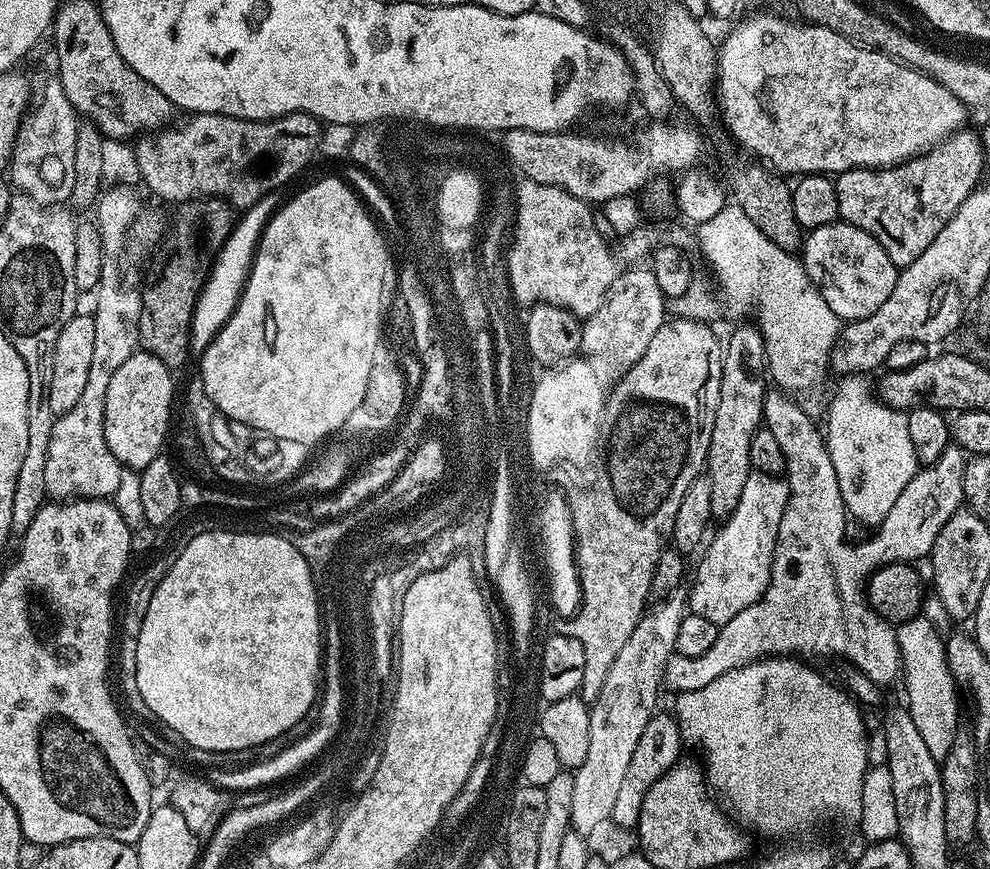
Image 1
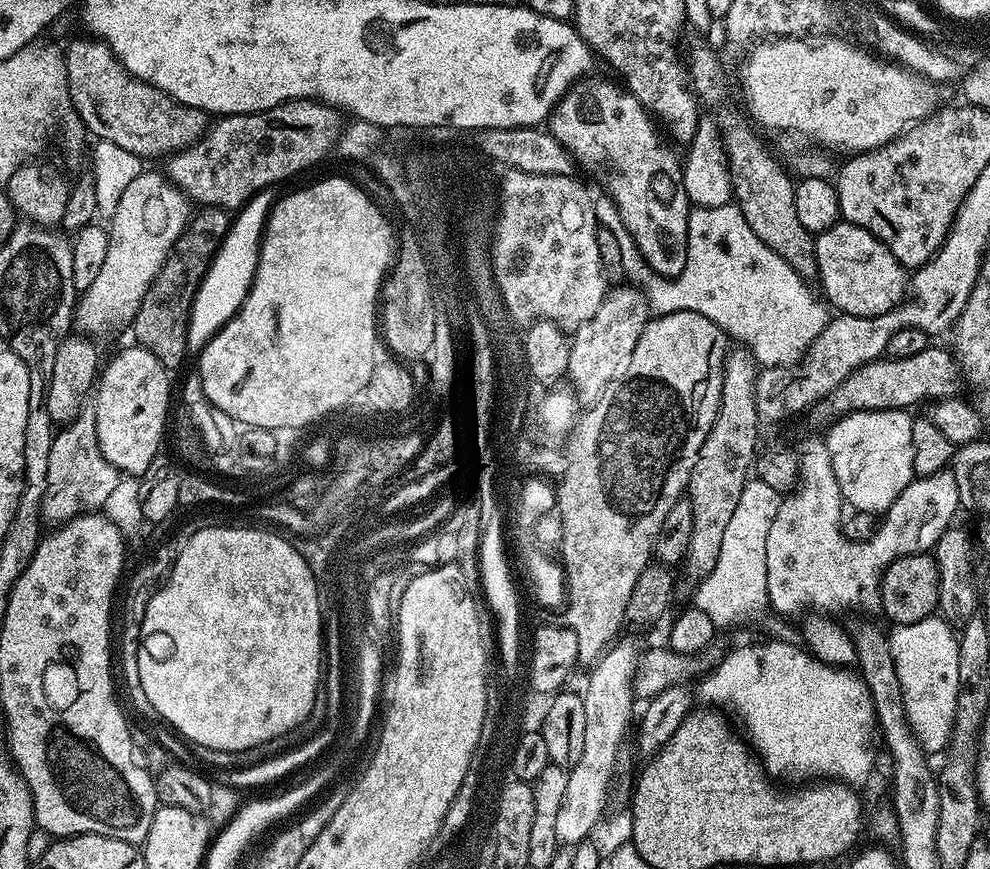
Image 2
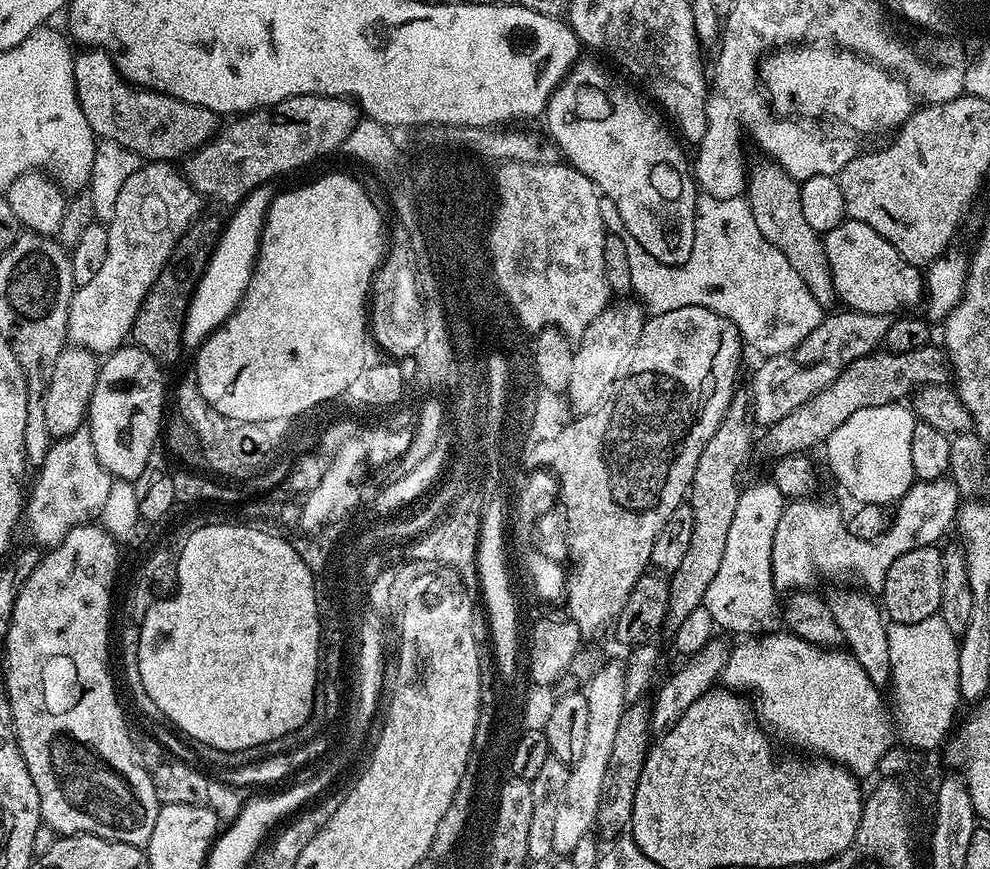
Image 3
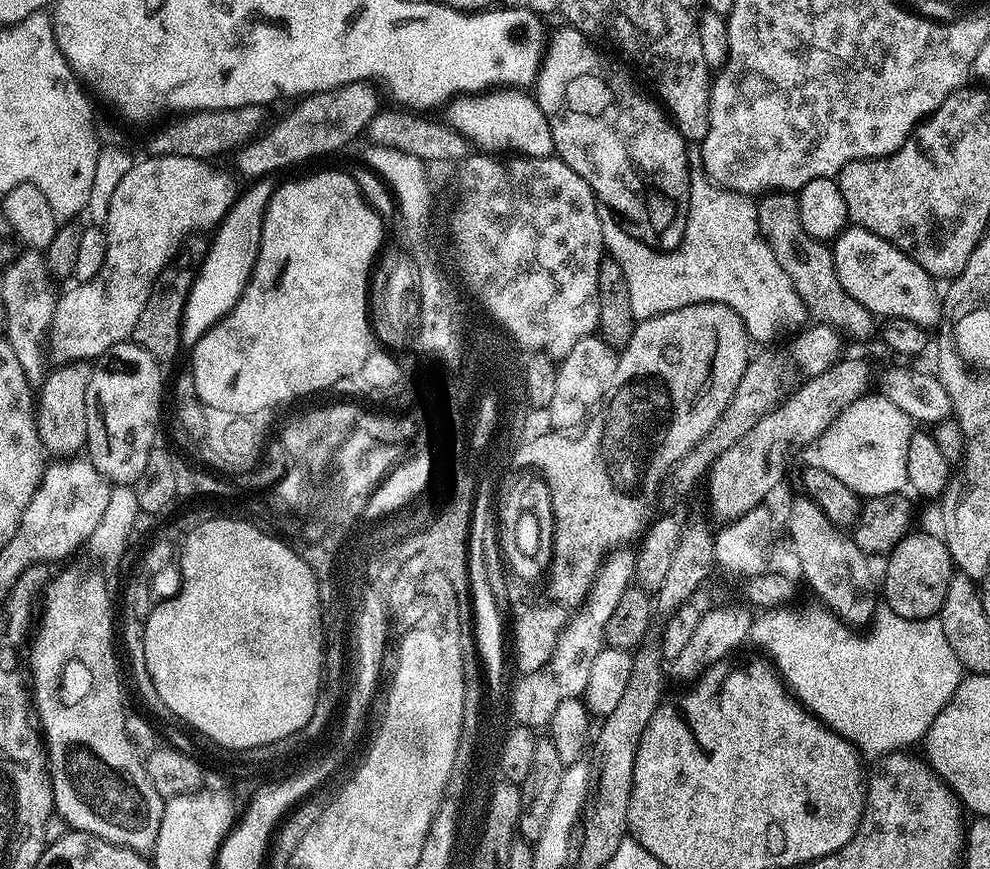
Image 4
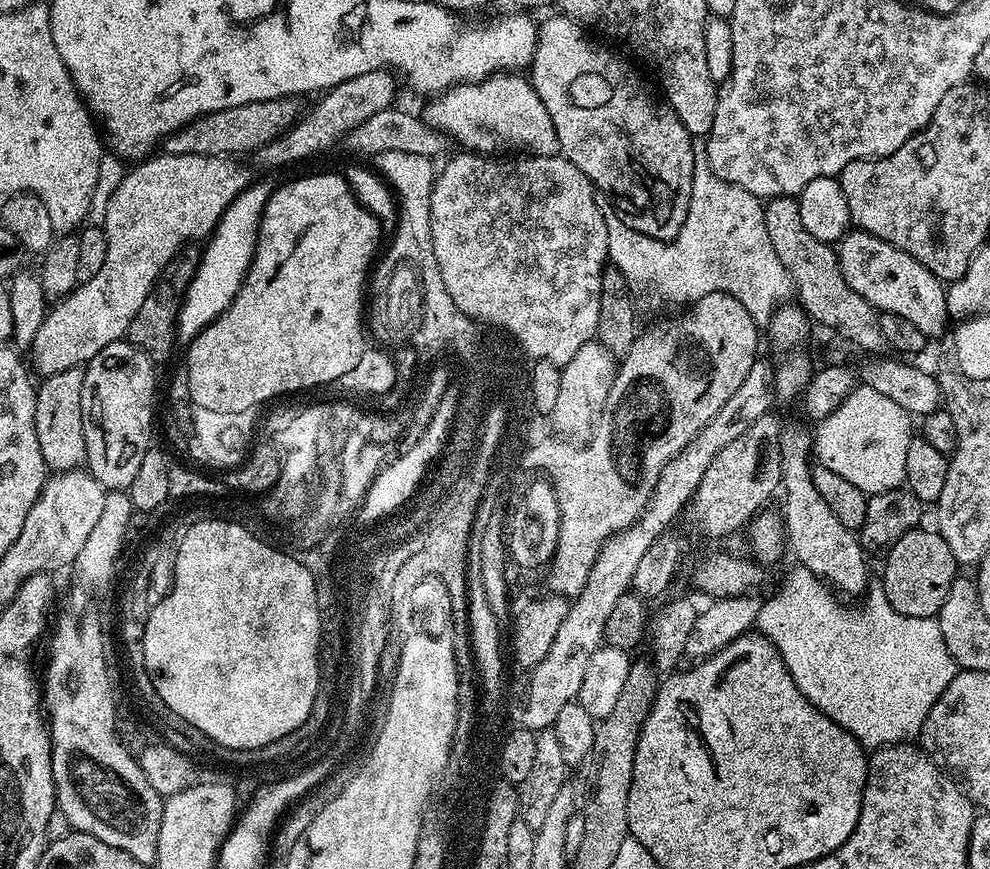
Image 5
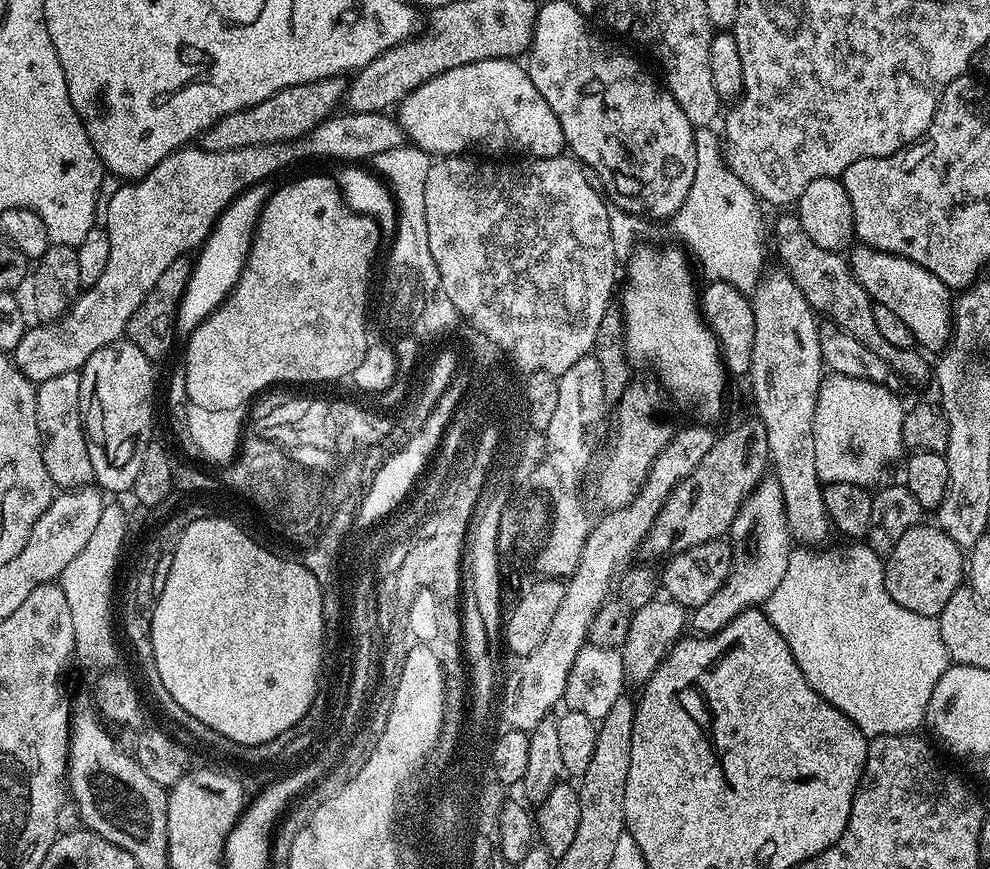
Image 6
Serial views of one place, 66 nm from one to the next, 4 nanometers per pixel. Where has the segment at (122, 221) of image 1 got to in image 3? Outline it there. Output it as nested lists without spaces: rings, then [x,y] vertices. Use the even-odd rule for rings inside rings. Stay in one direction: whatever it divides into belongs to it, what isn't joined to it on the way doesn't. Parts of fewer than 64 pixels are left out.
[[[87,427],[79,428],[69,436],[53,439],[38,476],[40,478],[33,490],[31,487],[26,500],[26,524],[28,520],[28,532],[33,542],[43,546],[60,544],[70,530],[95,521],[110,494],[114,479],[98,462]]]

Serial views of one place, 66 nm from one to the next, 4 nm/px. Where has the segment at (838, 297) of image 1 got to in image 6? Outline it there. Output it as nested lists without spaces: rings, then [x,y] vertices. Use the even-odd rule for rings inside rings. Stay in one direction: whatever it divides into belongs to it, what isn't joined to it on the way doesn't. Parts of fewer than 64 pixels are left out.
[[[868,244],[853,247],[851,252],[850,267],[852,273],[856,276],[856,281],[866,290],[869,300],[887,306],[889,310],[894,310],[894,314],[898,314],[898,318],[902,318],[902,322],[906,322],[906,326],[910,326],[910,330],[914,330],[914,338],[921,349],[937,348],[937,350],[943,350],[948,347],[950,325],[954,320],[954,300],[952,304],[953,293],[941,280],[934,274],[930,274],[930,270],[926,270],[906,258],[895,256],[889,252],[879,252],[878,249],[871,248]]]

